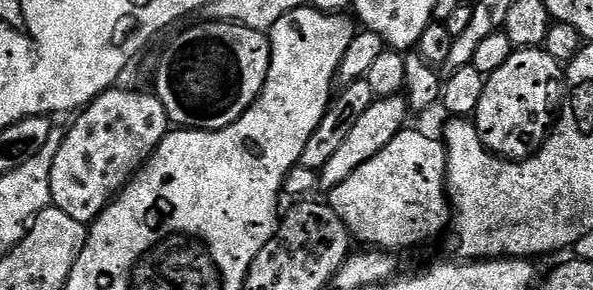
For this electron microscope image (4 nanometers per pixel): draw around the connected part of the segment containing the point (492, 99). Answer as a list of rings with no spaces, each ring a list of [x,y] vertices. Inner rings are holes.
[[[527,47],[514,50],[511,57],[495,73],[487,76],[483,97],[479,97],[479,105],[475,112],[477,132],[488,151],[503,159],[520,161],[530,159],[533,154],[549,137],[549,132],[555,126],[562,102],[567,94],[567,75],[563,70],[563,64],[555,61],[551,53],[547,53],[541,47]]]

